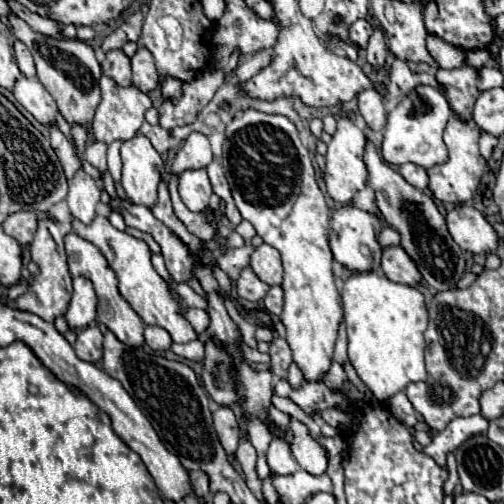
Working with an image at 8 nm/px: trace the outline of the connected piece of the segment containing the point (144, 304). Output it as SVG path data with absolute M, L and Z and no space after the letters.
M107 217L93 219L93 223L89 227L81 225L79 221L73 221L73 227L75 227L75 233L79 237L83 237L83 239L91 241L93 245L97 245L99 251L105 255L105 259L109 261L109 267L117 273L117 279L121 283L121 295L135 309L135 313L143 319L145 325L159 325L159 327L167 329L167 333L171 335L171 339L175 343L189 343L189 341L197 339L197 335L193 333L193 327L189 325L189 321L181 313L181 303L169 291L169 285L153 269L151 251L149 251L145 241L135 239L135 237L123 233L123 231L117 231L107 221Z

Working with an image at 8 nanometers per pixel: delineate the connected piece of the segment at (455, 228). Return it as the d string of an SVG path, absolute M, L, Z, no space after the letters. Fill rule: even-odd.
M457 205L447 213L447 227L455 243L473 255L489 255L499 247L499 237L491 223L471 205Z

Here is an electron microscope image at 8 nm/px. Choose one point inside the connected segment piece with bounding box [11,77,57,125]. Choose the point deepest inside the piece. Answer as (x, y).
(30, 93)

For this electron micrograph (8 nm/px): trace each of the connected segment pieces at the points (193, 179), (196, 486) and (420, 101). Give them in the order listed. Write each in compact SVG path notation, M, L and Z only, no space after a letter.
M187 169L179 175L179 195L189 209L205 209L211 193L213 189L205 169Z
M191 471L189 477L191 477L191 485L193 485L193 491L195 491L195 497L197 499L205 497L209 493L209 477L203 471Z
M417 85L387 115L387 125L383 129L383 143L381 143L383 159L391 165L415 163L425 169L445 163L447 147L443 143L443 129L451 115L453 109L439 89L429 85Z

